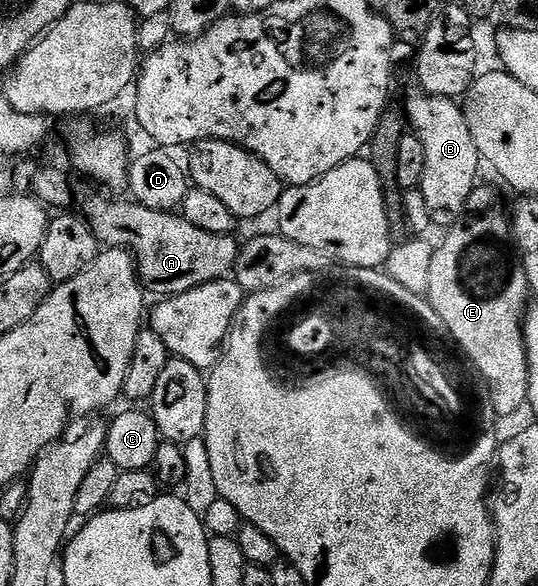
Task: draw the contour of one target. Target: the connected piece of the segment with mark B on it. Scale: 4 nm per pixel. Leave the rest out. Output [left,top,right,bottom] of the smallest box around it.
[405,93,481,229]

